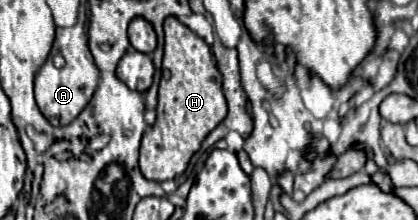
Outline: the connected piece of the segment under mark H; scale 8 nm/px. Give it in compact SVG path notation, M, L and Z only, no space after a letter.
M168 17L164 21L164 63L162 63L162 81L160 81L160 91L158 91L158 117L156 123L144 133L142 137L142 147L140 147L140 171L146 179L152 181L166 181L166 179L176 179L188 169L188 163L192 155L200 149L202 141L206 135L218 127L218 123L226 115L226 99L220 87L220 73L214 65L214 55L210 47L206 45L204 39L194 35L186 25L182 25L176 17Z

